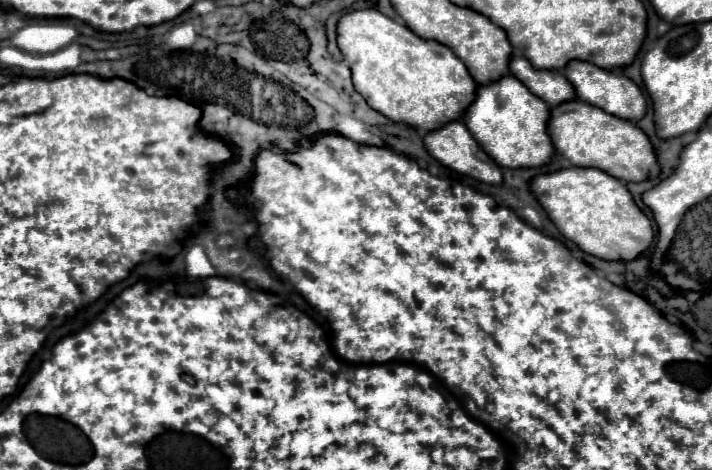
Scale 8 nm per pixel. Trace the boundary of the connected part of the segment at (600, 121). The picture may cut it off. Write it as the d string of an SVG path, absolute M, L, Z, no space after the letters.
M580 99L564 101L550 109L548 135L556 153L576 167L596 167L622 181L646 181L660 175L654 149L642 129Z

